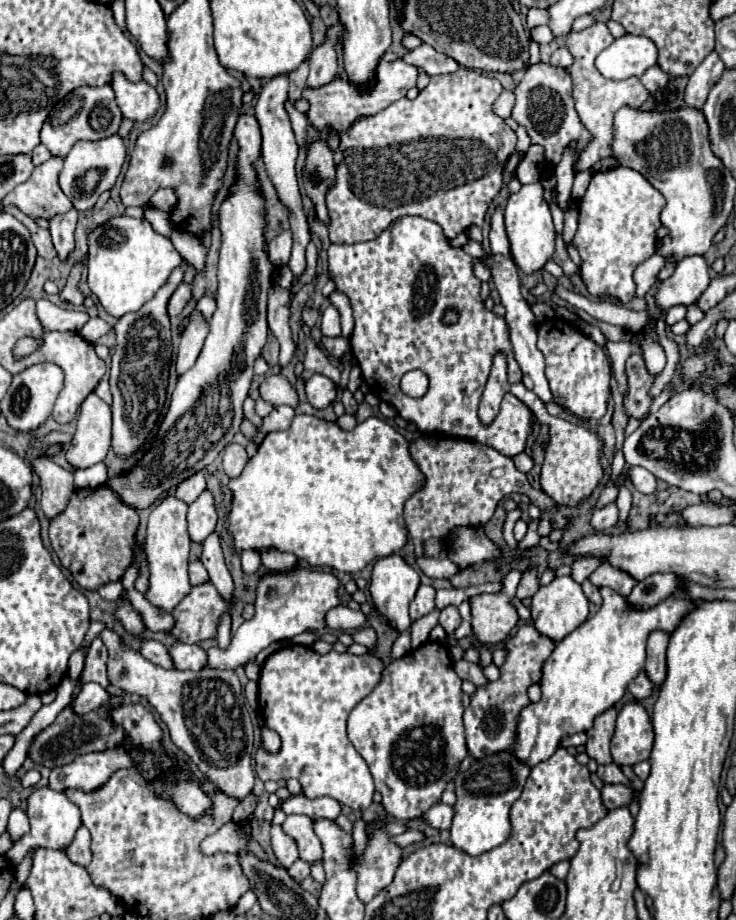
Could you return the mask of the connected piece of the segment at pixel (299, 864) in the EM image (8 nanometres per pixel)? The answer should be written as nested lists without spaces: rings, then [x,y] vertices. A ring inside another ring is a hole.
[[[296,860],[292,864],[292,868],[288,868],[288,874],[296,880],[296,882],[302,882],[306,876],[310,876],[310,864],[306,860]]]

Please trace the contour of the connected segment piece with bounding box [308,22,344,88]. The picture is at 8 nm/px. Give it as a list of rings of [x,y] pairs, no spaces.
[[[336,22],[326,28],[324,42],[314,48],[310,56],[310,74],[308,74],[308,86],[318,88],[328,82],[332,82],[338,76],[338,52],[336,46],[340,44],[344,36],[344,24]]]

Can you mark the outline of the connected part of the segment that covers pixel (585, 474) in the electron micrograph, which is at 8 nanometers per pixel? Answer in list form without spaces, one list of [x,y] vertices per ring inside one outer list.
[[[522,382],[512,384],[510,390],[532,410],[538,423],[550,426],[550,446],[548,446],[546,460],[542,466],[542,476],[540,476],[542,490],[560,504],[566,504],[566,506],[578,504],[582,498],[592,494],[596,490],[598,482],[604,478],[604,468],[600,464],[604,442],[598,438],[596,432],[570,424],[562,418],[550,416],[545,403],[534,392],[528,392],[528,388],[524,388]]]

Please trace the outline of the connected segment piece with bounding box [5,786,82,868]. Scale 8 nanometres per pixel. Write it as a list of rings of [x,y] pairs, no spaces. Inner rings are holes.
[[[48,786],[34,790],[34,794],[32,794],[30,800],[28,800],[26,814],[28,814],[28,818],[30,818],[30,832],[28,832],[20,842],[14,843],[5,855],[14,868],[23,860],[28,850],[34,848],[34,846],[50,848],[50,850],[66,850],[68,844],[72,842],[72,836],[74,836],[76,830],[82,826],[78,806],[72,804],[72,802],[66,798],[64,792],[54,792],[54,790],[50,790]]]

